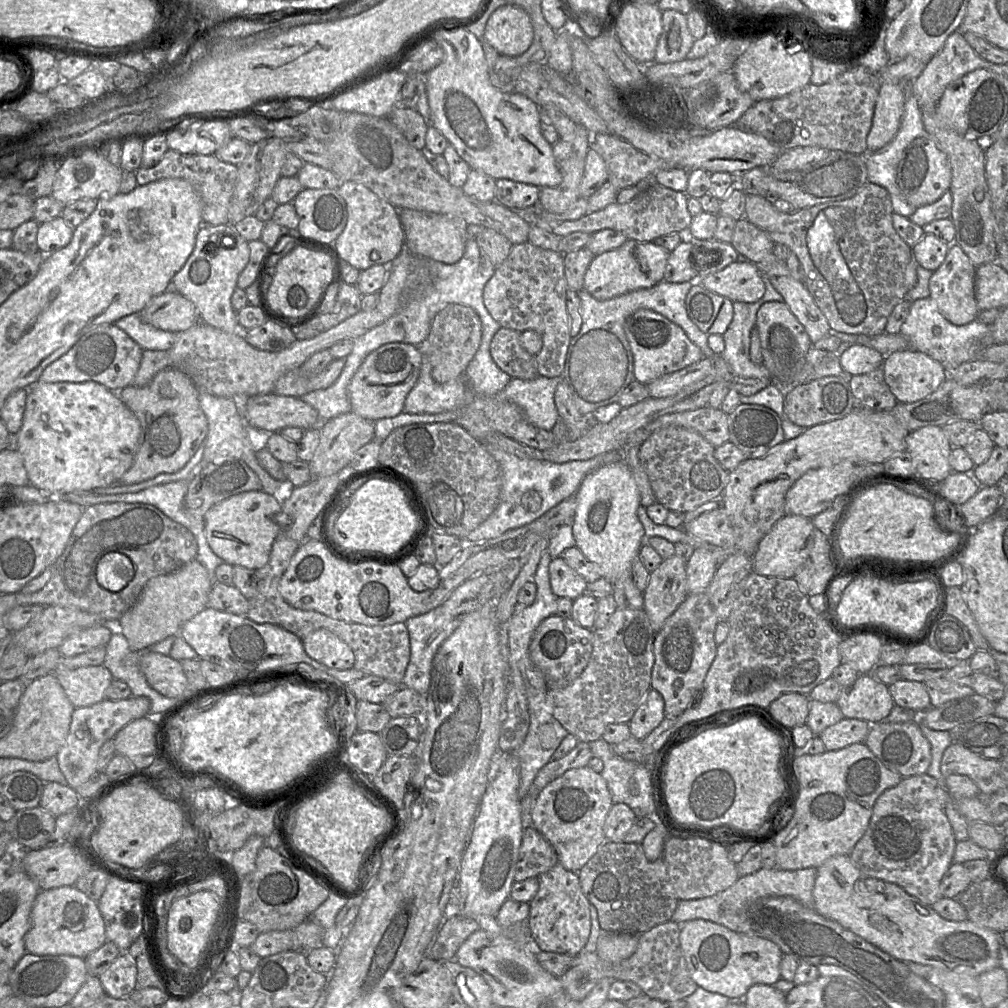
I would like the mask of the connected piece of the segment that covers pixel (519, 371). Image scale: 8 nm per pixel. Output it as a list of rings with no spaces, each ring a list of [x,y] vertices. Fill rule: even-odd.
[[[501,327],[491,340],[490,354],[497,366],[511,378],[531,380],[539,375],[536,355],[522,347],[520,334]]]

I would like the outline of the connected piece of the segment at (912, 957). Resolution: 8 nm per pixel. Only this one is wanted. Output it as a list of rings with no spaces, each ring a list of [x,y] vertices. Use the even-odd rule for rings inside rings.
[[[850,855],[828,858],[818,868],[813,888],[814,909],[820,915],[834,920],[865,941],[897,960],[912,961],[941,969],[962,972],[977,977],[999,966],[1000,936],[992,929],[977,925],[971,920],[949,921],[935,912],[932,906],[909,895],[897,884],[864,875],[851,860]]]

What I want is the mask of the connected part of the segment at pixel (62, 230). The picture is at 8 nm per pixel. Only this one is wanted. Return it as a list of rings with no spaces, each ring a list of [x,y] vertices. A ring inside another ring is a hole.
[[[61,216],[41,223],[37,232],[39,251],[44,255],[48,255],[65,247],[70,243],[73,232],[74,227],[68,224]]]

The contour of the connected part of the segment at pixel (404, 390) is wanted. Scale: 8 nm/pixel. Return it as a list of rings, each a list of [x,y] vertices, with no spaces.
[[[388,343],[371,352],[348,385],[351,411],[374,423],[403,412],[405,399],[418,380],[421,363],[420,348],[407,343]]]

